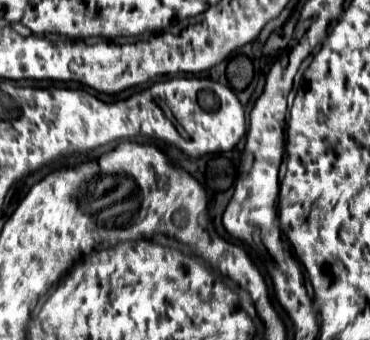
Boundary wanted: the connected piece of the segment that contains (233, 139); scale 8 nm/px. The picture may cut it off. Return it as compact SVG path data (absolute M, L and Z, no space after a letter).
M182 77L154 83L150 87L150 93L162 99L170 107L176 121L190 135L192 145L180 145L180 151L188 157L202 157L206 153L230 151L246 133L244 107L227 85L208 78Z

